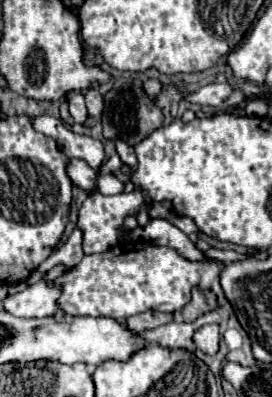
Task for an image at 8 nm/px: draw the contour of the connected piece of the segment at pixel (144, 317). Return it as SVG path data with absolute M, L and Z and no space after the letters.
M146 311L146 313L138 313L134 317L128 317L126 319L126 327L134 333L142 333L146 329L154 329L158 327L158 321L154 317L154 311Z

